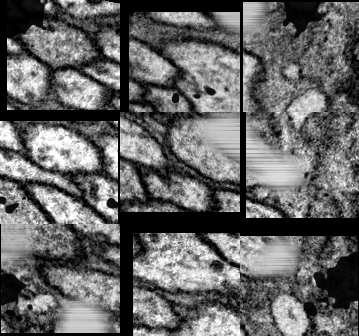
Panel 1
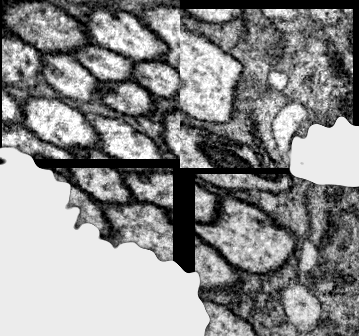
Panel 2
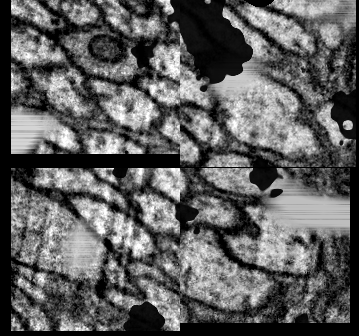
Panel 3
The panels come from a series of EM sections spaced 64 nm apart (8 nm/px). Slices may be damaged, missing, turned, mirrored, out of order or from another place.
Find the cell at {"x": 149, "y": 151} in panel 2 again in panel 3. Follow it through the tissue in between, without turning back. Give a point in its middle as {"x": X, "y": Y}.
{"x": 179, "y": 183}

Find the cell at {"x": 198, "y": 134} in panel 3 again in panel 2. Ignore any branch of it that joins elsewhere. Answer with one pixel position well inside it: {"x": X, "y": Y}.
{"x": 158, "y": 78}

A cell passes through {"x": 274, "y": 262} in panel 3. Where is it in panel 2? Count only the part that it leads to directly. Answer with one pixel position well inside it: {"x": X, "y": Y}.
{"x": 252, "y": 242}

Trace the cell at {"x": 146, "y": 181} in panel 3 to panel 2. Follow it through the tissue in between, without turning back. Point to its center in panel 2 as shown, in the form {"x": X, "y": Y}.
{"x": 62, "y": 126}

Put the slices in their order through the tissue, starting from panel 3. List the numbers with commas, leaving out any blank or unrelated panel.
3, 1, 2

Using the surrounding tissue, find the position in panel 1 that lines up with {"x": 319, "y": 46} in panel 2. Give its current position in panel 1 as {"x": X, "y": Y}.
{"x": 338, "y": 33}

